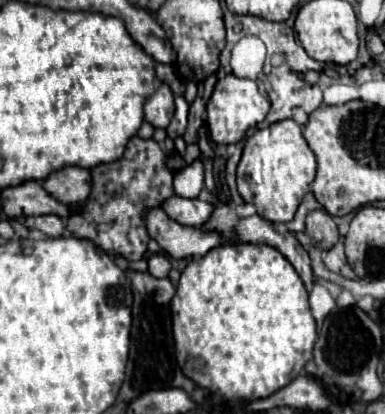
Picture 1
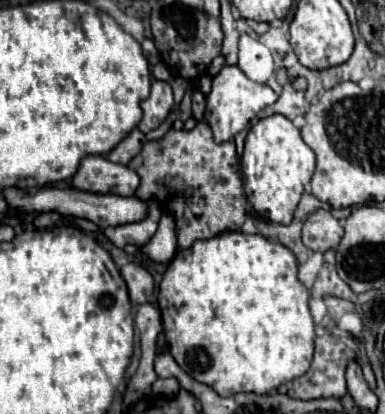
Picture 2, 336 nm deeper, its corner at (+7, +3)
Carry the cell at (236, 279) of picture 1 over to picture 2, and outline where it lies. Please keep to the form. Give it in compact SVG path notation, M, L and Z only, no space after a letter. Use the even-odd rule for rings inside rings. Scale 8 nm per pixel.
M231 231L231 233L221 233L213 239L207 241L197 241L185 255L185 251L177 251L177 255L171 259L163 281L159 285L159 311L161 311L161 319L163 319L163 331L167 337L167 345L171 355L175 357L177 365L189 373L193 379L197 379L199 383L209 385L211 389L215 389L221 395L233 395L233 393L271 393L275 391L281 383L289 383L295 377L301 377L313 359L313 339L315 339L315 325L309 313L309 289L297 279L297 259L295 255L279 245L279 243L271 243L269 239L261 237L261 235L245 235L239 231Z

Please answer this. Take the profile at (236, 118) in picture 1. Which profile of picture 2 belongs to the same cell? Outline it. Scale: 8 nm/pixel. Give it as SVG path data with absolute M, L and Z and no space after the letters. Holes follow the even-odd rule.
M225 65L215 77L213 77L213 89L207 95L207 109L205 109L205 121L213 129L213 137L217 143L231 141L241 129L249 125L249 121L267 105L273 105L277 101L277 93L269 85L261 85L251 81L245 73L241 73L239 67Z

